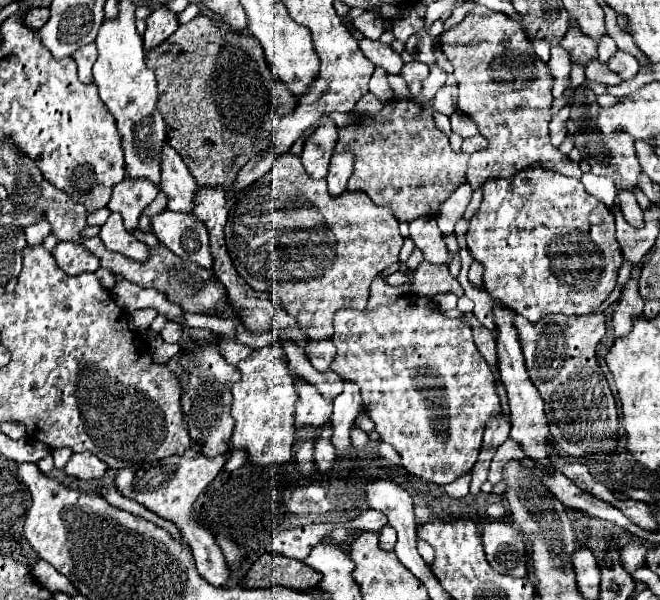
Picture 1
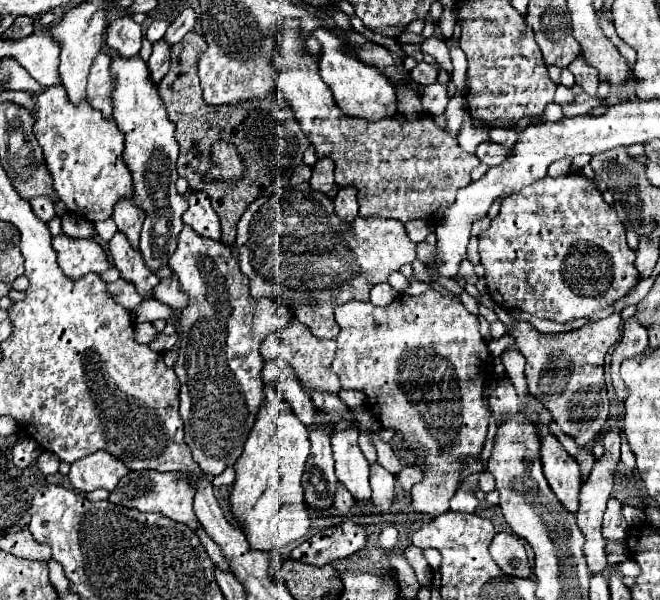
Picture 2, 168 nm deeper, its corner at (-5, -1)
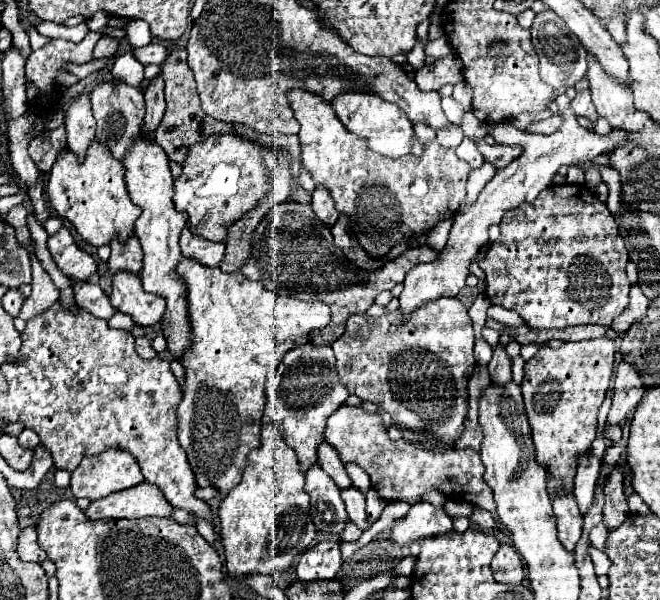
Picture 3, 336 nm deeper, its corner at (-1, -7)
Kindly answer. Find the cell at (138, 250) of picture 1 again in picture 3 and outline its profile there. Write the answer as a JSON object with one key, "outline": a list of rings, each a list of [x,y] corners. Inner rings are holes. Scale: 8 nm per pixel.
{"outline":[[[119,272],[113,276],[113,294],[111,304],[133,318],[141,328],[155,326],[161,322],[165,312],[165,300],[161,296],[147,294],[141,286],[139,276],[131,272]]]}

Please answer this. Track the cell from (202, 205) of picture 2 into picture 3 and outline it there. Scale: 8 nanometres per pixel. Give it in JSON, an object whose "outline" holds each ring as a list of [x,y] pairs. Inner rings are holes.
{"outline":[[[185,226],[183,234],[181,234],[181,254],[185,258],[199,260],[205,266],[219,266],[223,260],[223,252],[225,252],[225,246],[221,242],[217,244],[217,242],[205,240],[201,236],[195,236]]]}

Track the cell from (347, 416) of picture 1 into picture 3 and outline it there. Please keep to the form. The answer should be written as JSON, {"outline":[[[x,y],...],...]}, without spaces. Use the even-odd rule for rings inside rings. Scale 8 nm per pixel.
{"outline":[[[347,488],[341,492],[341,498],[347,506],[347,512],[349,512],[349,518],[351,522],[359,528],[359,530],[367,530],[369,524],[367,524],[367,514],[365,514],[365,496],[357,490],[357,488]]]}

